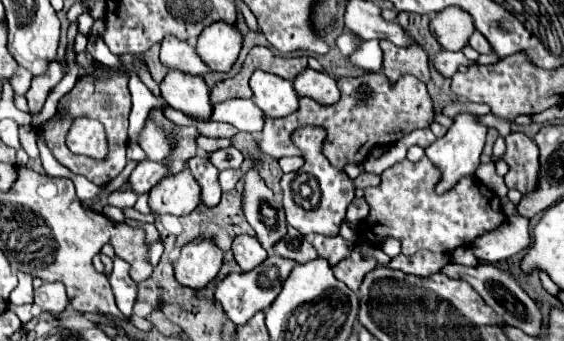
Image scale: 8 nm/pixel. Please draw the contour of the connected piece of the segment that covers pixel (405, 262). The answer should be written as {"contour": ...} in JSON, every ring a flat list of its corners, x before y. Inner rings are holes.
{"contour":[[419,251,413,257,405,257,405,255,397,255,389,261,387,267,403,271,407,275,433,275,437,271,443,269,443,265,451,263,451,255,447,253,433,253,433,251]]}

